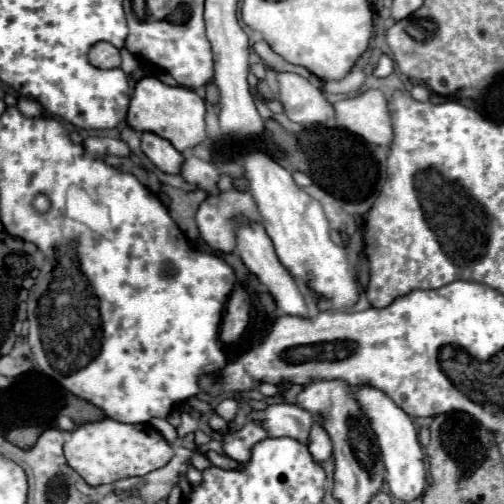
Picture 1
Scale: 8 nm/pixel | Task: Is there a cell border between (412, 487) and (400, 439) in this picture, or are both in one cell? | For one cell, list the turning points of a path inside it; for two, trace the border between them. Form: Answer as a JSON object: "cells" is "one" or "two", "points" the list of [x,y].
{"cells":"one","points":[[412,472]]}

